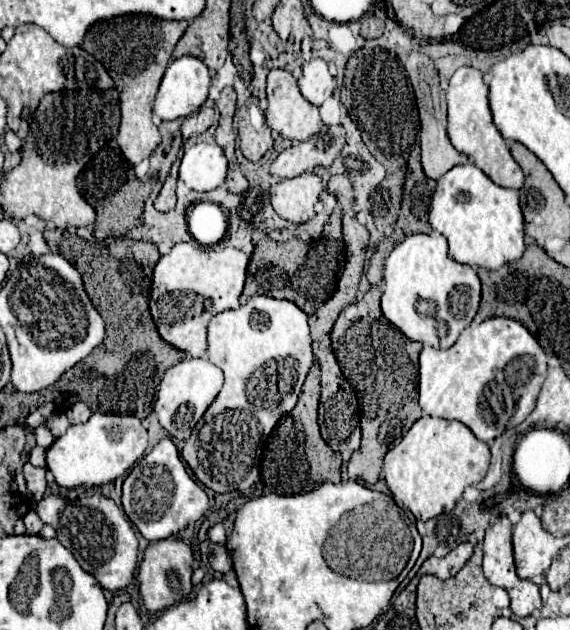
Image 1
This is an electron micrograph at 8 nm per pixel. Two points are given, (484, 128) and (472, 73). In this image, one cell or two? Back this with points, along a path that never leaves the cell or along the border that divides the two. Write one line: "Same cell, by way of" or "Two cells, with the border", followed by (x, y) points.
Same cell, by way of (473, 101)

